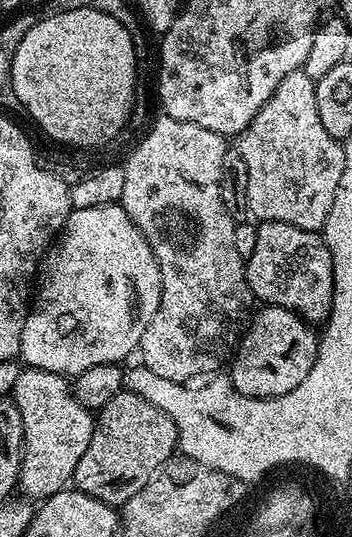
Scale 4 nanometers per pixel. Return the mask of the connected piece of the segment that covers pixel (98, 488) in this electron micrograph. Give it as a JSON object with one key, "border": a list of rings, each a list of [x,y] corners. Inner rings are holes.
{"border":[[[121,390],[95,415],[89,449],[85,449],[81,461],[77,461],[74,490],[97,497],[97,501],[110,507],[122,508],[133,493],[141,493],[149,480],[159,474],[159,466],[176,454],[178,446],[177,425],[173,425],[169,413],[157,409],[153,401],[145,401],[145,397],[137,393]]]}

